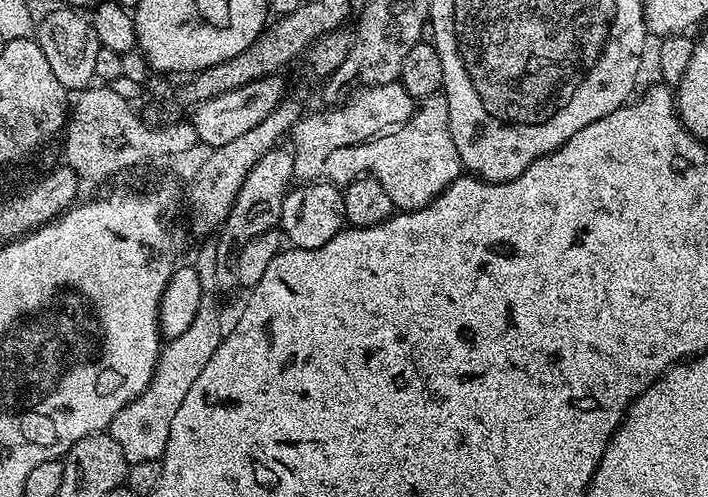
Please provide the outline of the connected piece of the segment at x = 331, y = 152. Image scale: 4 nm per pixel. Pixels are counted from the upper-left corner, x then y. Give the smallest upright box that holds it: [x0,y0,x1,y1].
[291,82,461,212]

